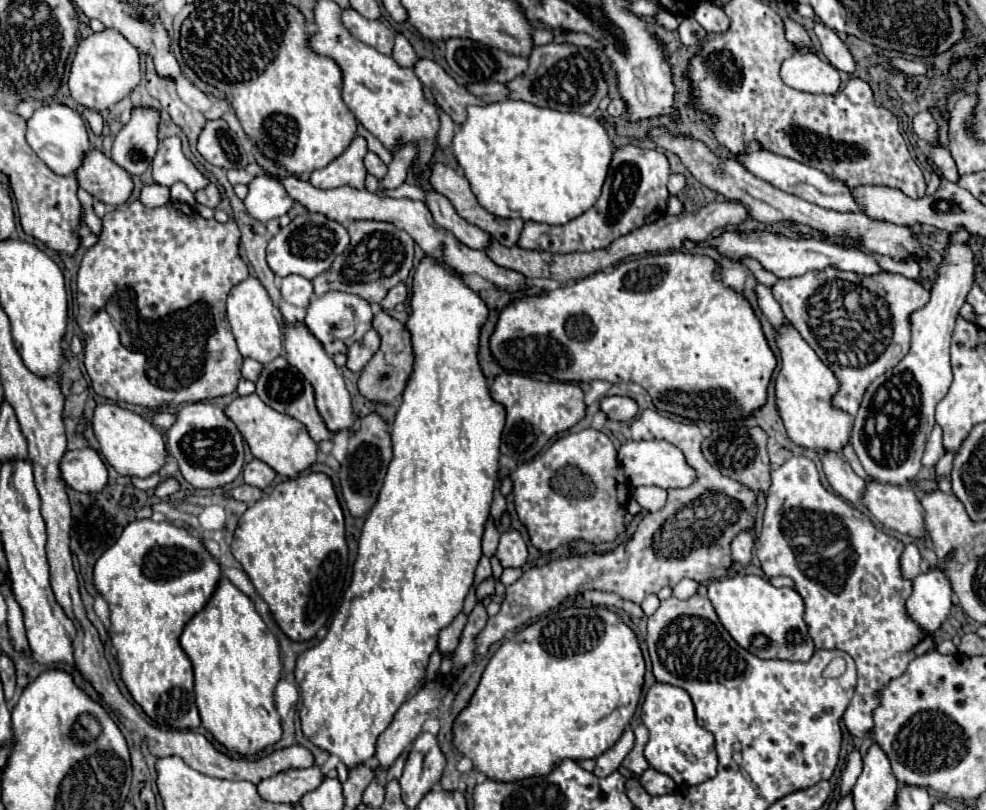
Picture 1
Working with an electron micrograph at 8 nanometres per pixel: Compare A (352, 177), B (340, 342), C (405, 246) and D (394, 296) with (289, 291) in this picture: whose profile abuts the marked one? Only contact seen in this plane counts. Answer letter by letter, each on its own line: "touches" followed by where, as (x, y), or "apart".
A: apart
B: touches (309, 302)
C: touches (312, 288)
D: apart

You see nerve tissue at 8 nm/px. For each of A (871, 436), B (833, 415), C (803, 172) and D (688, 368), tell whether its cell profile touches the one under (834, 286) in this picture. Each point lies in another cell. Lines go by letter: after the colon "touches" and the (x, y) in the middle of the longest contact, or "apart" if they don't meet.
A: touches (901, 360)
B: touches (827, 367)
C: apart
D: apart

